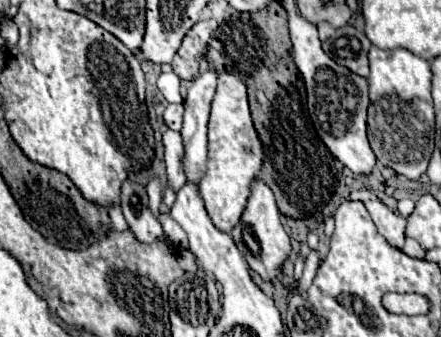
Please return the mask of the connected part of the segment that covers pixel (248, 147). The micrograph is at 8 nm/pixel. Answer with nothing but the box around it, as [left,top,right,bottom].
[199,71,263,233]

